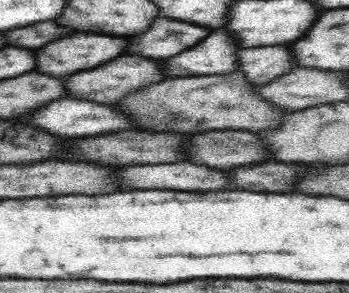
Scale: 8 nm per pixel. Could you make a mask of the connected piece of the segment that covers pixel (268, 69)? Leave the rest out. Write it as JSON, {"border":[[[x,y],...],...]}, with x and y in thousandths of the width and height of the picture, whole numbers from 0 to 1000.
{"border":[[[825,157],[693,164],[682,191],[682,246],[705,256],[716,280],[739,294],[774,283],[819,256],[819,246],[860,239],[860,222],[851,222],[851,201]]]}

